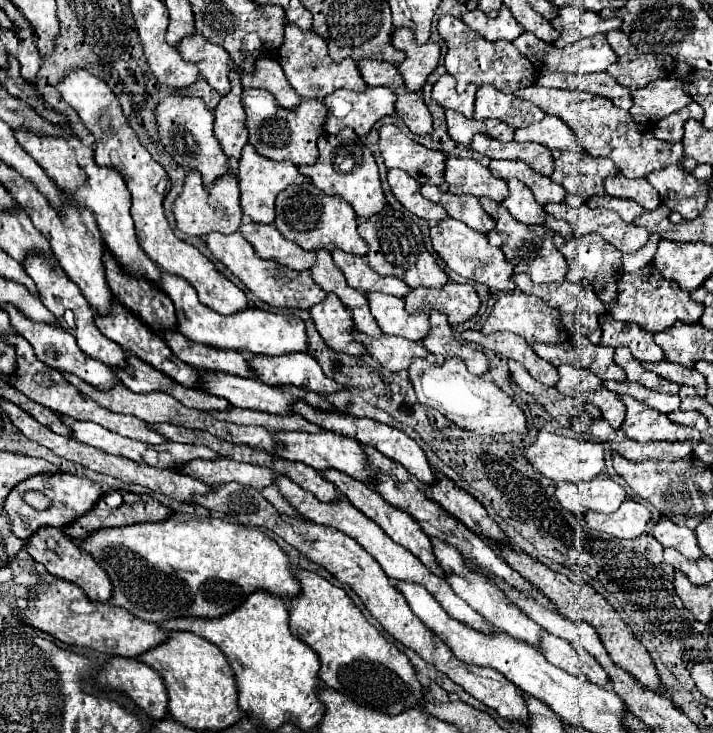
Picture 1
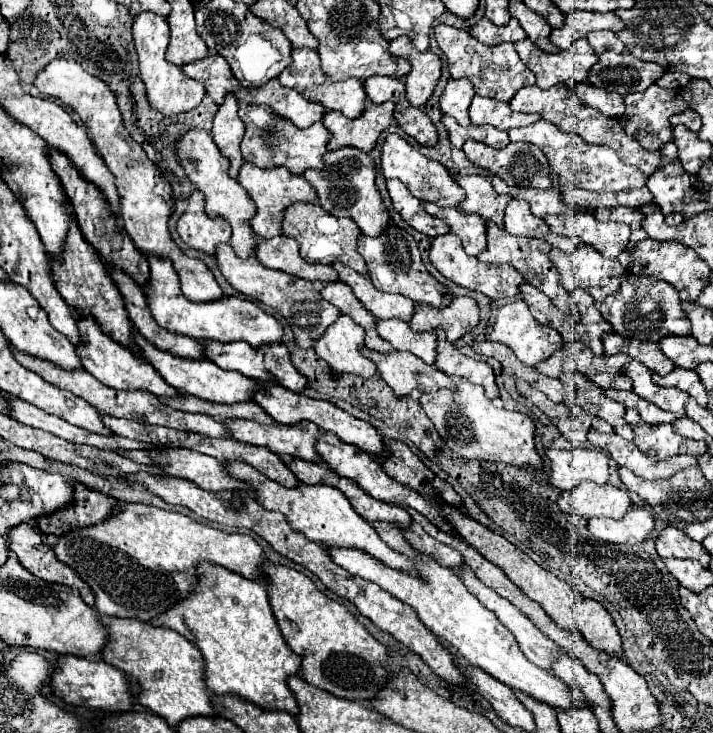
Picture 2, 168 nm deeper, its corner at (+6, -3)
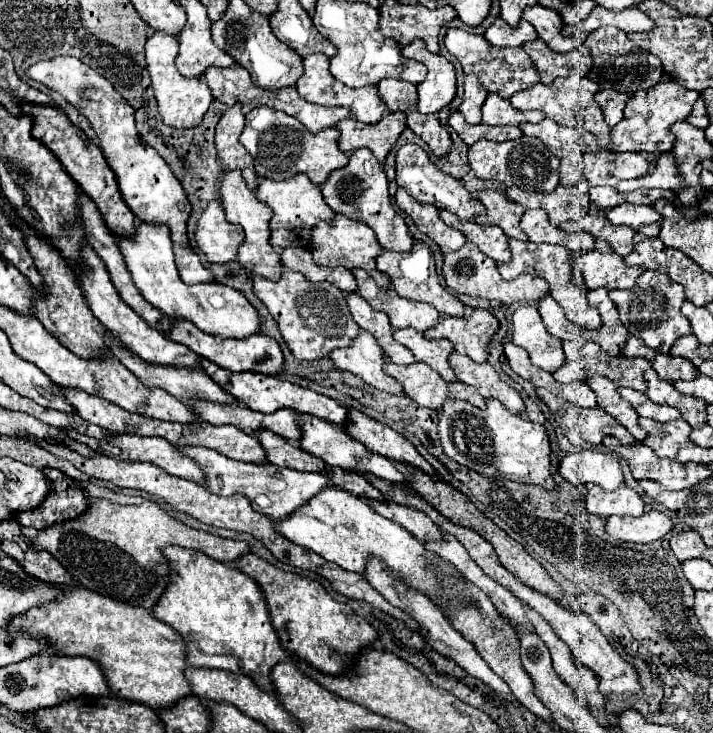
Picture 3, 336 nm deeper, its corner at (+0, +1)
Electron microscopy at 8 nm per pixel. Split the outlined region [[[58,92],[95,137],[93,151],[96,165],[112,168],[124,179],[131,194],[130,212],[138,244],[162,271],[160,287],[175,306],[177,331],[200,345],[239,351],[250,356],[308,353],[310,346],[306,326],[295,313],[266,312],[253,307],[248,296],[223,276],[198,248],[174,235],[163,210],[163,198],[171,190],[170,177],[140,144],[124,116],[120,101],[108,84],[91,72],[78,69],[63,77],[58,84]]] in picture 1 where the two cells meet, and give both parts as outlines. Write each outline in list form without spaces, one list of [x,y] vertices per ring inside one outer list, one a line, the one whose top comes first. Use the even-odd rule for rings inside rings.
[[[78,69],[72,70],[63,77],[58,84],[58,92],[78,113],[82,124],[95,137],[93,151],[96,165],[112,168],[122,175],[131,194],[130,212],[138,244],[150,260],[153,260],[161,271],[187,280],[196,290],[200,302],[218,314],[231,316],[251,308],[252,303],[248,300],[248,296],[234,282],[223,276],[198,248],[174,235],[163,210],[163,198],[171,190],[170,177],[164,167],[140,144],[136,133],[124,116],[120,101],[108,84],[91,72]]]
[[[162,271],[163,292],[170,297],[175,306],[177,331],[188,340],[200,345],[212,346],[219,350],[234,350],[250,356],[280,356],[290,353],[308,353],[308,336],[304,322],[295,313],[286,311],[269,312],[260,308],[247,308],[231,316],[218,314],[198,299],[196,290],[181,276]]]

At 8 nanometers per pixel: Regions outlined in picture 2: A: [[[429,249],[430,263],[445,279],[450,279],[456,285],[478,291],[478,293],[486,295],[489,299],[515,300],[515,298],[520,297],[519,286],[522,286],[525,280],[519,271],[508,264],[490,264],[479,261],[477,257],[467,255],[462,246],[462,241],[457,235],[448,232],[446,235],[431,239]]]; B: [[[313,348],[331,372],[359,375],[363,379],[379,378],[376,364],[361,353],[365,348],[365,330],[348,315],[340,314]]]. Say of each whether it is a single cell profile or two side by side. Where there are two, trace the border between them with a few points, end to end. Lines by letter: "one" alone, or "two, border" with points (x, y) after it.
A: one
B: one

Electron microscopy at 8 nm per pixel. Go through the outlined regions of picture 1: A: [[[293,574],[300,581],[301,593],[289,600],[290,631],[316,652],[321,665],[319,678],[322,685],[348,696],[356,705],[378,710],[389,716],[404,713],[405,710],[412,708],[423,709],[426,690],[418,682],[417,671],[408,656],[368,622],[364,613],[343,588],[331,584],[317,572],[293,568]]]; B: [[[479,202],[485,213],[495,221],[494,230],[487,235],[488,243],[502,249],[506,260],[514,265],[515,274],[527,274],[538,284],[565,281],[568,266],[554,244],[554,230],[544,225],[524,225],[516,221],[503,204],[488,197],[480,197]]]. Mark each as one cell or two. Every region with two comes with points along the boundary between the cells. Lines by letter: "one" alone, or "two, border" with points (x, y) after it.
A: one
B: one

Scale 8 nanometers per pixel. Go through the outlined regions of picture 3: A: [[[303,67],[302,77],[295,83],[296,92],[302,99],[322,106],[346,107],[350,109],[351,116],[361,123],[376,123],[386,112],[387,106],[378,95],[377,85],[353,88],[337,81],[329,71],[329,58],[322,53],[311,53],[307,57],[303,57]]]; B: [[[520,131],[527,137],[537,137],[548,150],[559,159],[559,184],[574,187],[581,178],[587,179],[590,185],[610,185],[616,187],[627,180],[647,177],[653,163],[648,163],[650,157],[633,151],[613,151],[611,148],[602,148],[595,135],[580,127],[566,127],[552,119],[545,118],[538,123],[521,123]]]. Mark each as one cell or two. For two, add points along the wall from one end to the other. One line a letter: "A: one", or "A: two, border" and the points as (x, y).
A: one
B: one

